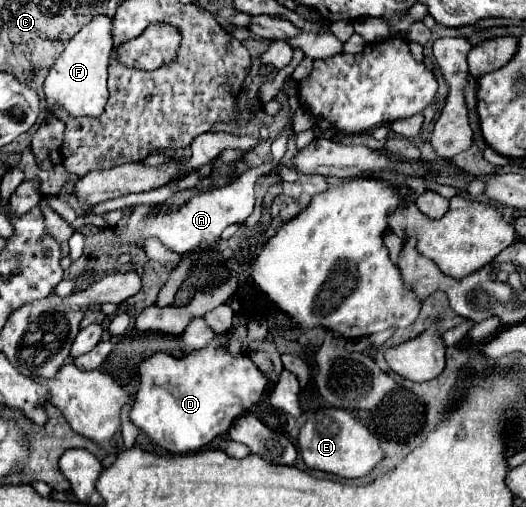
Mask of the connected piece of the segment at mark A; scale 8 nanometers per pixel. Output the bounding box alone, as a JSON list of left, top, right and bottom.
[115,133,287,253]

